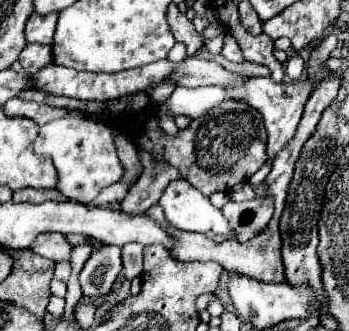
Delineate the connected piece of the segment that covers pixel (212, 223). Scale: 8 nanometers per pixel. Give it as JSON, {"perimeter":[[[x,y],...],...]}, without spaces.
{"perimeter":[[[175,180],[165,188],[159,204],[165,210],[165,218],[179,230],[187,232],[209,232],[213,230],[219,236],[235,238],[227,218],[215,208],[207,196],[197,188],[187,184],[187,180]]]}

